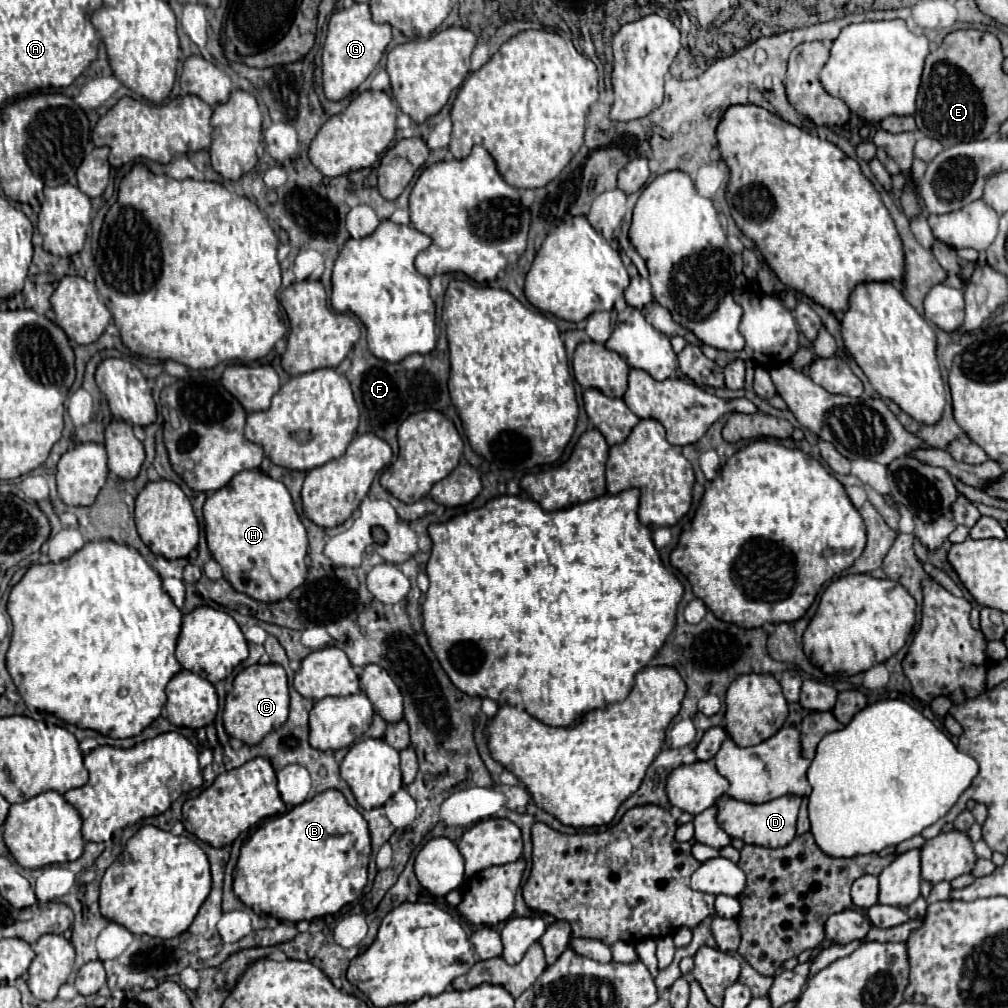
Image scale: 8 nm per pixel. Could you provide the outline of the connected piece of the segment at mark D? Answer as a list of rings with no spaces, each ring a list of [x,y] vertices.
[[[784,794],[764,804],[746,804],[730,796],[720,796],[716,800],[716,808],[718,808],[718,814],[716,814],[718,826],[730,838],[740,838],[746,844],[778,848],[778,846],[786,846],[796,836],[796,816],[800,808],[800,796]]]

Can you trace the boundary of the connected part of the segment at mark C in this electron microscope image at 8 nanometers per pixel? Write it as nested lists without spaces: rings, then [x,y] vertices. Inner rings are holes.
[[[254,664],[244,668],[234,678],[234,688],[226,696],[224,704],[224,728],[232,738],[244,744],[258,744],[266,732],[280,728],[288,718],[288,680],[280,664]]]

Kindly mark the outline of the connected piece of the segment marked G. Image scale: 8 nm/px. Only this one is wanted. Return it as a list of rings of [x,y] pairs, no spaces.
[[[354,2],[350,8],[336,10],[328,22],[328,34],[322,50],[322,70],[324,70],[324,94],[328,100],[342,100],[352,94],[376,68],[388,42],[390,24],[372,22],[368,4]]]

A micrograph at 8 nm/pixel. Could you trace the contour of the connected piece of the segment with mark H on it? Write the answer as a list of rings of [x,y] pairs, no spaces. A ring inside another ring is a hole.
[[[244,470],[236,474],[224,488],[212,492],[204,502],[204,524],[206,542],[212,558],[220,564],[224,578],[232,584],[236,592],[244,592],[260,602],[284,600],[294,588],[298,588],[308,574],[306,568],[306,528],[302,526],[292,496],[286,486],[260,470]]]

